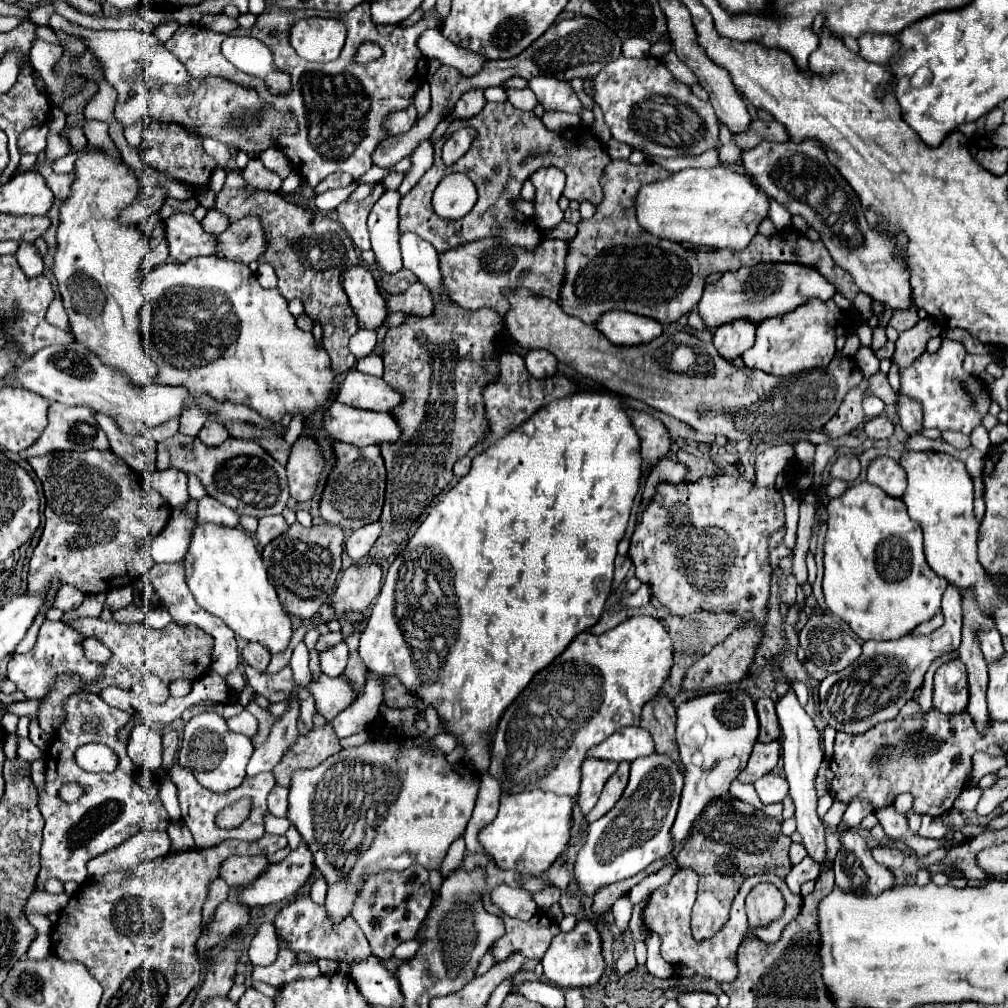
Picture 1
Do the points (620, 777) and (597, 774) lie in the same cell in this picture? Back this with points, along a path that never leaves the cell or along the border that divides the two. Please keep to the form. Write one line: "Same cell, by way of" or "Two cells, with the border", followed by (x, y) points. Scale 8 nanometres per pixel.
Two cells, with the border (586, 817), (598, 803), (608, 778), (618, 769), (618, 763)

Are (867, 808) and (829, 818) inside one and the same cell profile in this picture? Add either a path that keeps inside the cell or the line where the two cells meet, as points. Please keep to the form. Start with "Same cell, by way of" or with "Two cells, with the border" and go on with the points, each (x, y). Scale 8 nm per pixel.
Two cells, with the border (837, 827), (842, 821), (843, 815), (851, 801)

